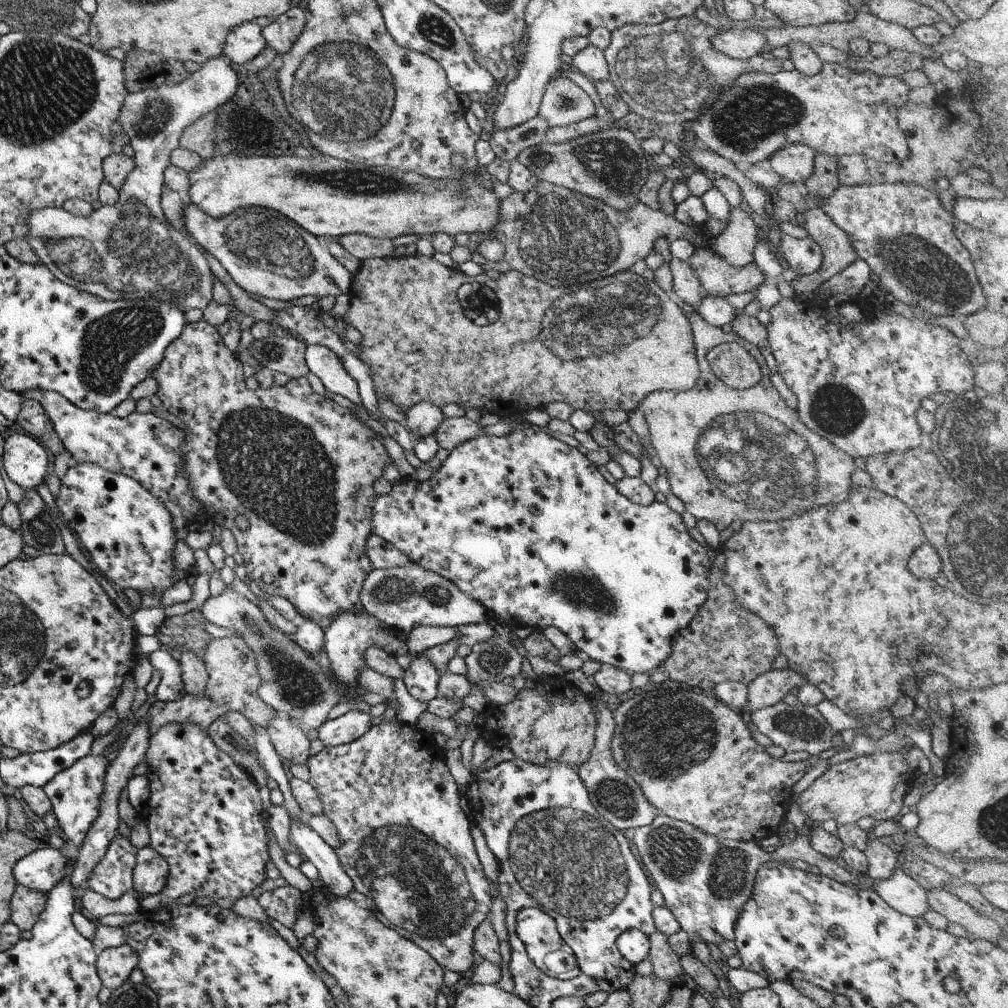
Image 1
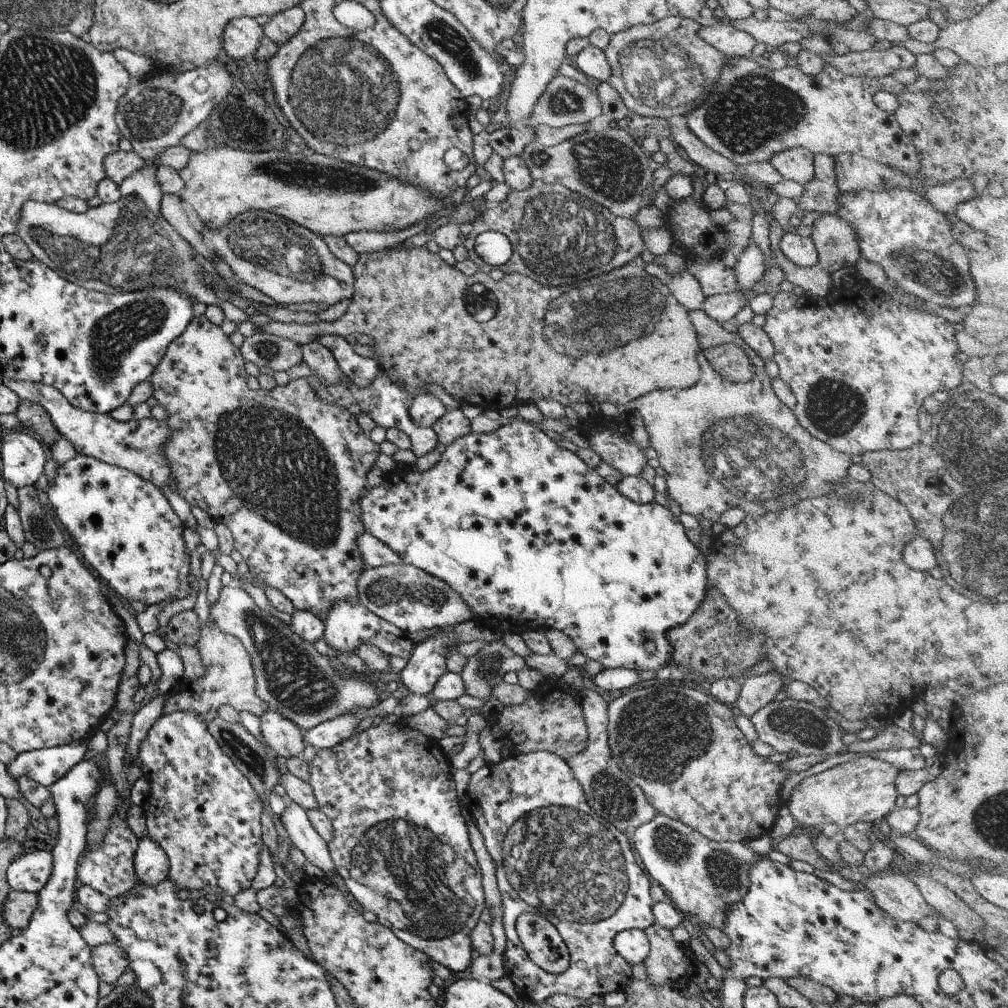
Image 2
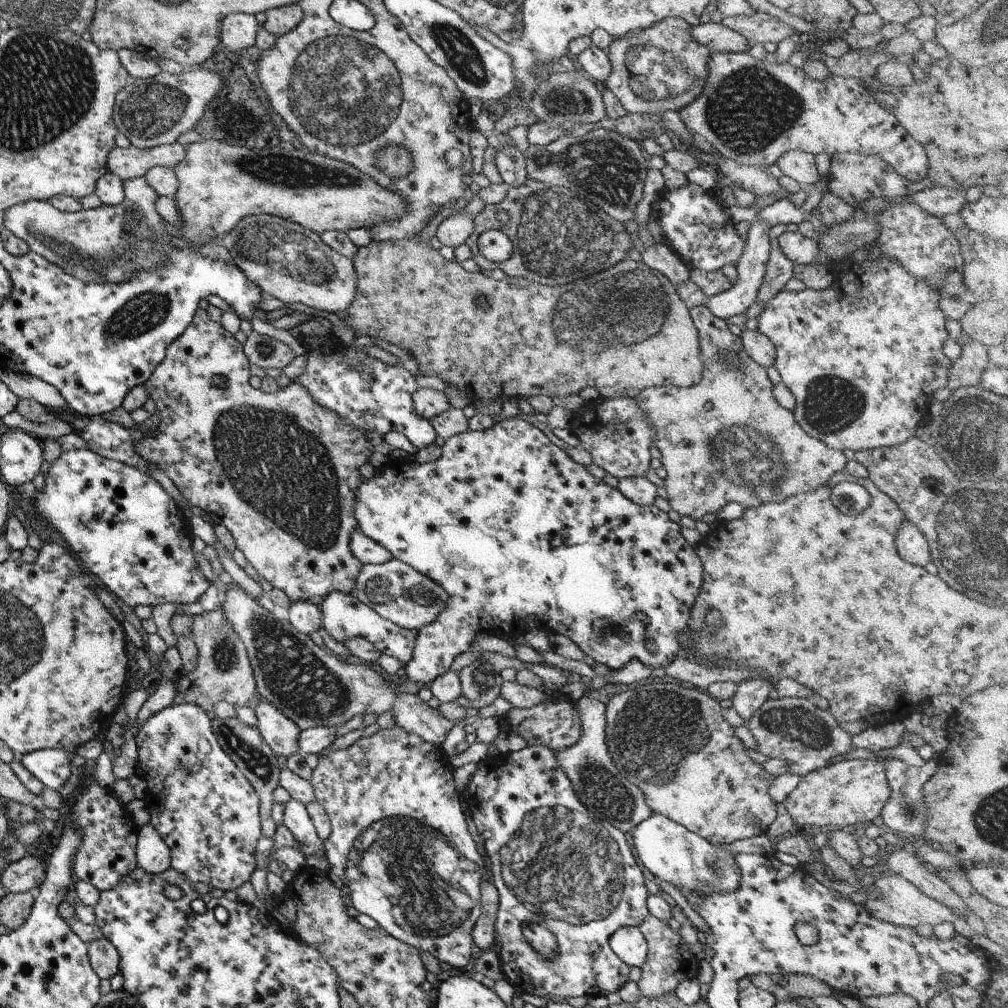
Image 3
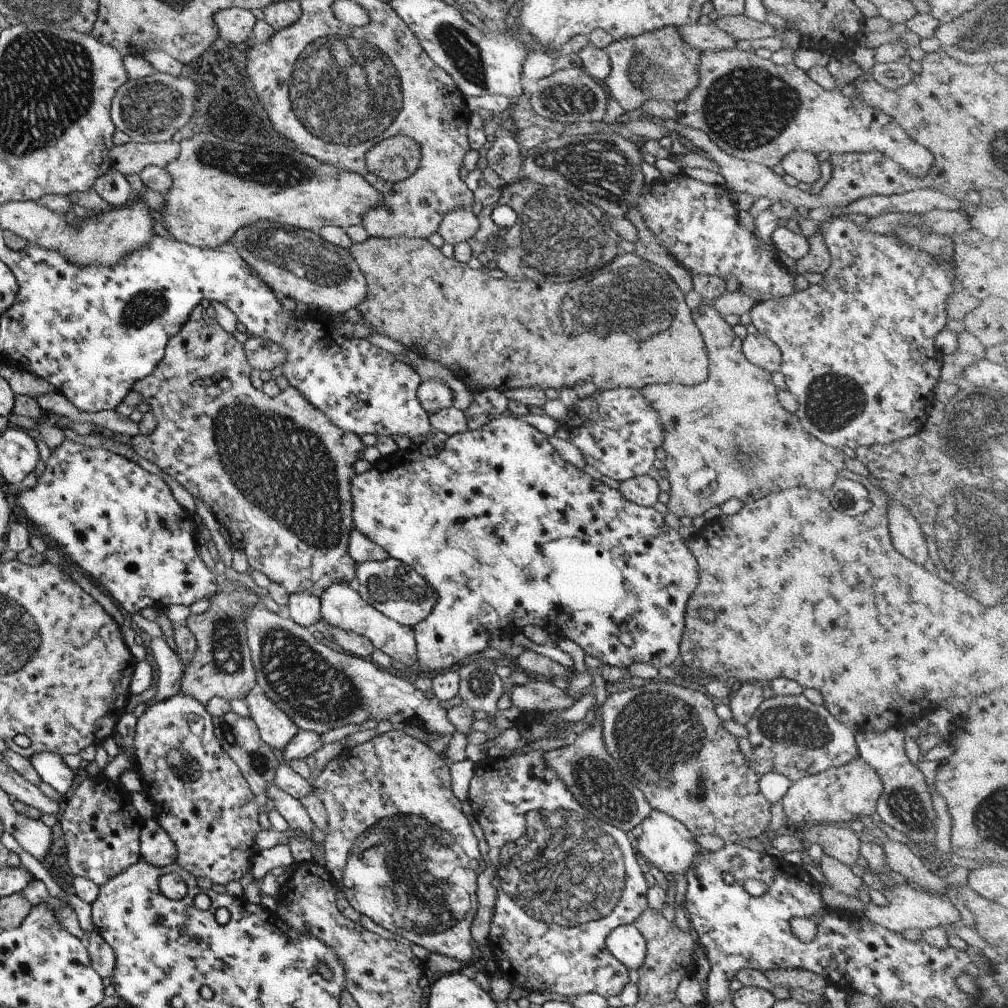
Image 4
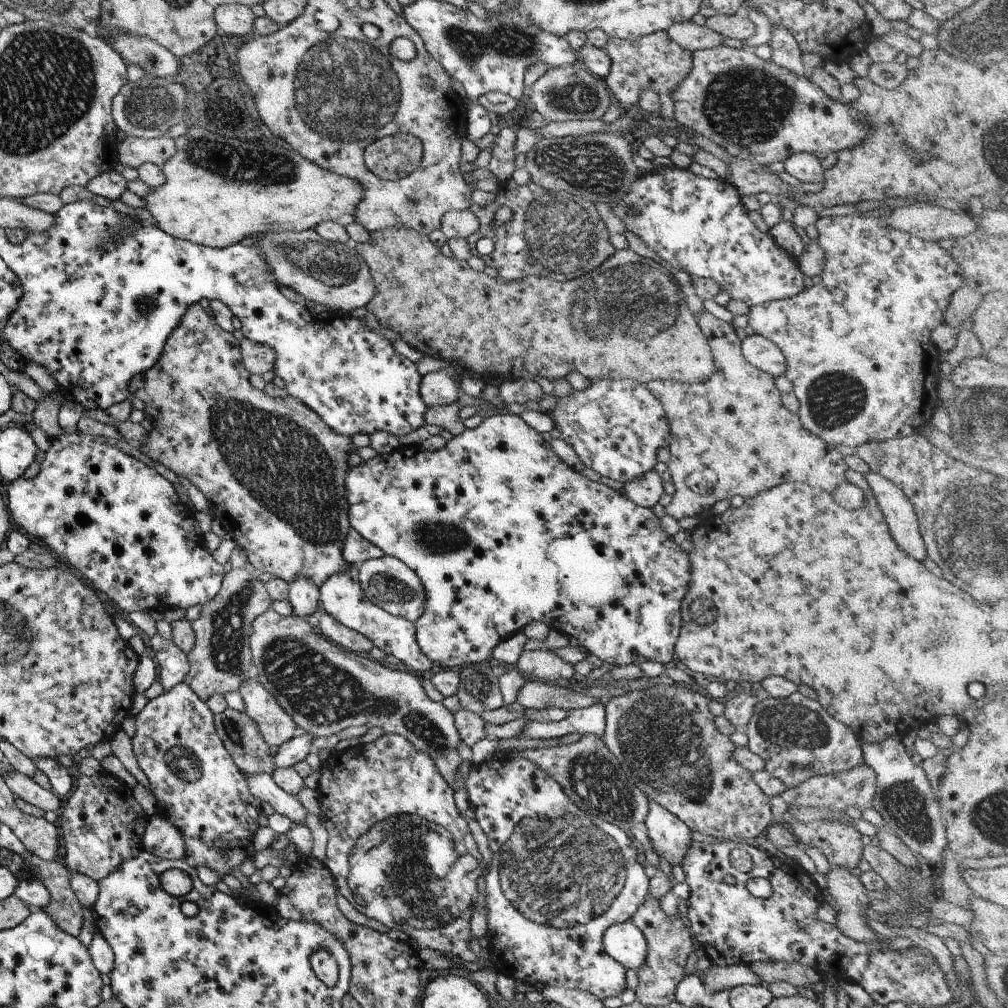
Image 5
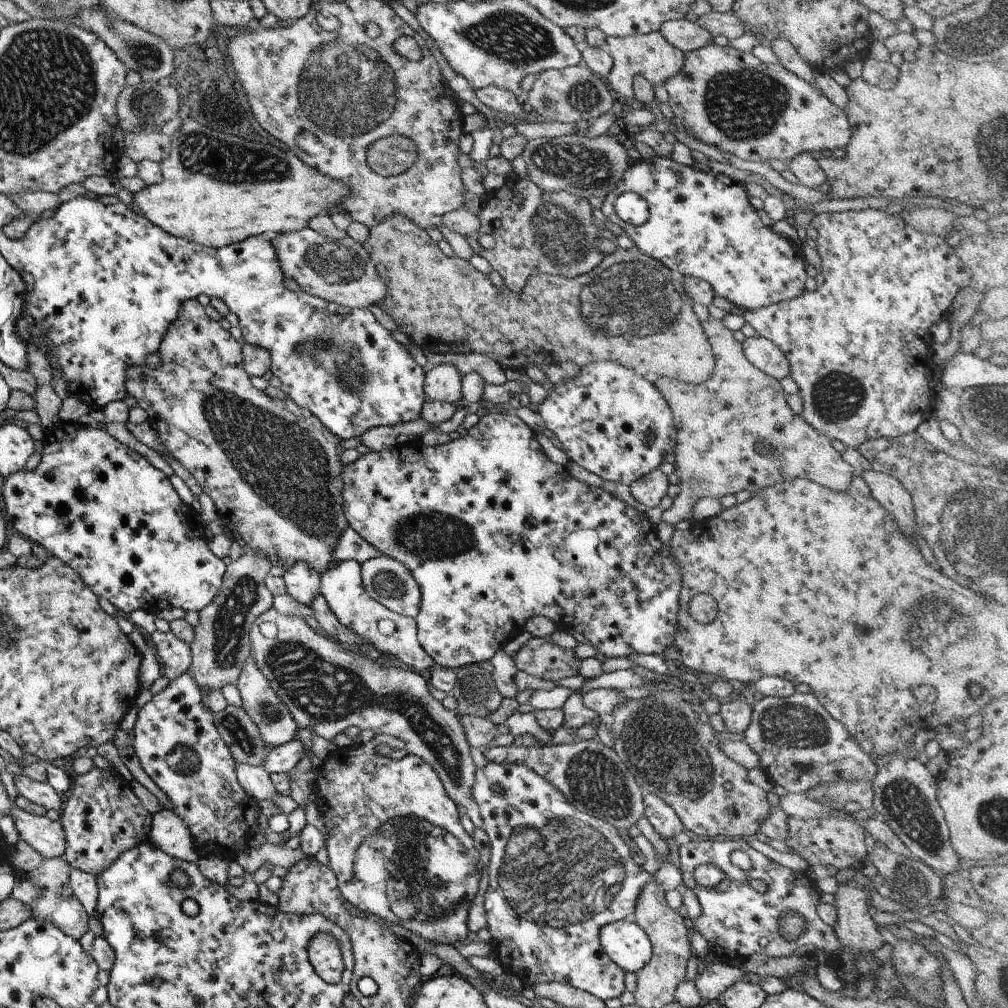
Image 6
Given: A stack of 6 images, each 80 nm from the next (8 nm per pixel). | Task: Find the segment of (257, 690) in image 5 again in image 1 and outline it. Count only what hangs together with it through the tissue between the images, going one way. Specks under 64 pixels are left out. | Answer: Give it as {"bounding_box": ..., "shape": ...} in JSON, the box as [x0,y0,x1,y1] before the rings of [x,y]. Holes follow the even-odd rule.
{"bounding_box":[267,716,309,765],"shape":[[[275,716],[267,725],[271,746],[280,758],[296,765],[305,765],[309,756],[309,742],[306,731],[295,721]]]}

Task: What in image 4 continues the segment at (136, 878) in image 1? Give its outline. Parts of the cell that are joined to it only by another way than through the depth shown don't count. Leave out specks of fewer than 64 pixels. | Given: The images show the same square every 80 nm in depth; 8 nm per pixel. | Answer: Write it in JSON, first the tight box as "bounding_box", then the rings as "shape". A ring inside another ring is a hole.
{"bounding_box":[138,818,176,867],"shape":[[[154,818],[144,822],[141,826],[138,851],[140,860],[153,867],[164,867],[173,863],[176,855],[174,844]]]}

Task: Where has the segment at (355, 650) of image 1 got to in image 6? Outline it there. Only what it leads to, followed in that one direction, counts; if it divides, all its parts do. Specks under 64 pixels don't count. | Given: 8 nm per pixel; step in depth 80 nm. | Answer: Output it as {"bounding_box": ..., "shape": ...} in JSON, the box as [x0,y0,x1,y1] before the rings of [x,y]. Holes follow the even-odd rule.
{"bounding_box":[319,561,434,675],"shape":[[[338,561],[334,567],[319,574],[319,578],[319,594],[325,599],[327,608],[344,627],[358,634],[367,646],[399,658],[405,666],[411,666],[422,675],[434,667],[434,662],[417,642],[415,619],[394,613],[369,598],[360,579],[360,564],[357,561]]]}

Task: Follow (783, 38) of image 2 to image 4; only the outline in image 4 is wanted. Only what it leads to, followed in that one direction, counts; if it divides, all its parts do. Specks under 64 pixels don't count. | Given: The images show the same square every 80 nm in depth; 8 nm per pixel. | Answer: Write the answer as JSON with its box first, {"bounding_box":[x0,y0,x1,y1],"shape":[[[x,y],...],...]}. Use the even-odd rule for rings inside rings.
{"bounding_box":[715,15,779,40],"shape":[[[745,15],[718,17],[715,23],[721,30],[728,32],[735,40],[764,39],[779,36],[779,32],[766,22],[754,21]]]}

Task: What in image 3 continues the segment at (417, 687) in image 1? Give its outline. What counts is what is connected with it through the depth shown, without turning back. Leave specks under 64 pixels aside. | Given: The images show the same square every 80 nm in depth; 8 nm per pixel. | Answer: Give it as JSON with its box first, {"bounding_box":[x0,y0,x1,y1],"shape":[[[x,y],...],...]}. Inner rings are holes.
{"bounding_box":[354,416,702,684],"shape":[[[517,416],[493,424],[489,429],[467,430],[453,435],[445,441],[444,454],[430,463],[419,464],[414,456],[391,459],[375,470],[375,476],[359,483],[356,490],[354,517],[357,528],[380,544],[397,559],[427,578],[436,582],[446,590],[448,598],[446,607],[436,616],[434,621],[415,632],[415,644],[411,658],[402,666],[406,680],[415,684],[429,684],[440,674],[450,669],[451,661],[458,654],[468,650],[477,634],[498,636],[503,640],[514,640],[523,636],[527,628],[538,627],[562,634],[572,640],[575,646],[594,662],[601,662],[609,669],[620,669],[629,661],[638,660],[650,670],[664,668],[679,654],[678,636],[687,626],[690,619],[690,608],[698,597],[702,584],[702,564],[694,553],[694,548],[679,534],[680,526],[667,517],[654,505],[638,505],[625,498],[617,488],[603,483],[593,477],[583,465],[575,463],[571,458],[552,444],[545,434],[533,424],[521,420]],[[645,642],[653,642],[655,653],[645,650]]]}

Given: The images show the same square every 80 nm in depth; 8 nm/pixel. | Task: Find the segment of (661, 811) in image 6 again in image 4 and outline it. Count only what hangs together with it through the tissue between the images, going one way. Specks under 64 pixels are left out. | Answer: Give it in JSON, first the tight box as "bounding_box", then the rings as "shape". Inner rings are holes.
{"bounding_box":[636,809,702,874],"shape":[[[651,809],[639,823],[641,834],[636,838],[637,850],[646,862],[655,866],[663,874],[685,874],[694,863],[694,859],[702,852],[702,848],[695,842],[693,835],[678,820]]]}

